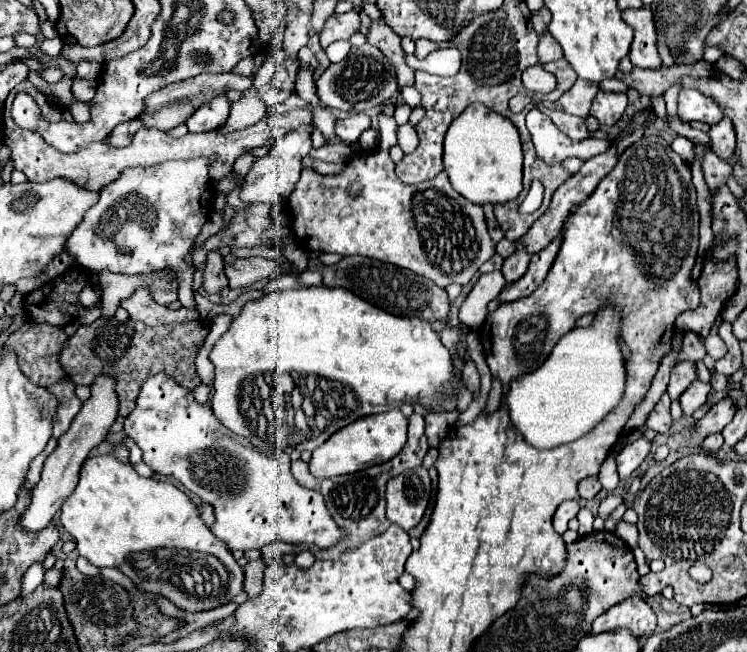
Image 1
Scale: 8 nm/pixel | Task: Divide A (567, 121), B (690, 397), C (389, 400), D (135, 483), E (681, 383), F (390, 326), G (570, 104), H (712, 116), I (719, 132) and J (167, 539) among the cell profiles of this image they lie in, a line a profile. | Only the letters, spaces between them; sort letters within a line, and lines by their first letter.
A
B
C F
D J
E
G
H
I

